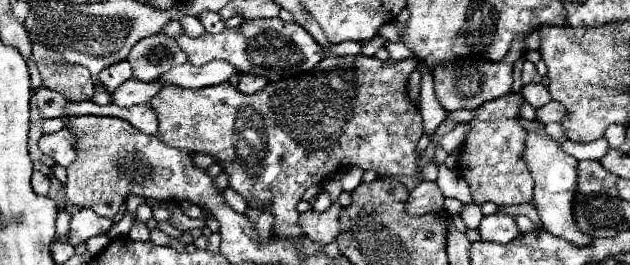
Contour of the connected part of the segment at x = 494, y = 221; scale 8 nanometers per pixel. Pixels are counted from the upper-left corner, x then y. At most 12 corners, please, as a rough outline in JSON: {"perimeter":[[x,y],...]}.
{"perimeter":[[504,213],[482,219],[482,241],[510,243],[520,235],[514,219]]}

